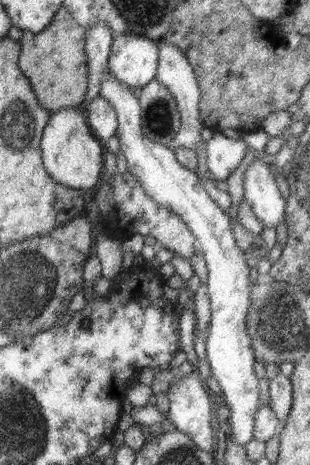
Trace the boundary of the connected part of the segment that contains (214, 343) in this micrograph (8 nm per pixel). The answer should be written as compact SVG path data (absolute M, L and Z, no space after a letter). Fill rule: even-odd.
M108 68L101 78L99 96L105 98L115 110L119 124L115 133L119 138L119 149L127 160L127 171L140 182L144 194L152 202L178 215L197 239L198 252L204 258L208 272L206 286L211 300L211 326L205 345L207 361L212 376L219 382L223 392L223 404L231 411L230 436L237 445L246 446L254 439L254 415L262 406L258 393L259 379L254 373L254 362L258 360L254 357L246 328L252 262L236 245L229 216L211 200L196 172L184 168L177 161L173 147L152 142L142 132L141 106L133 89L118 82Z

